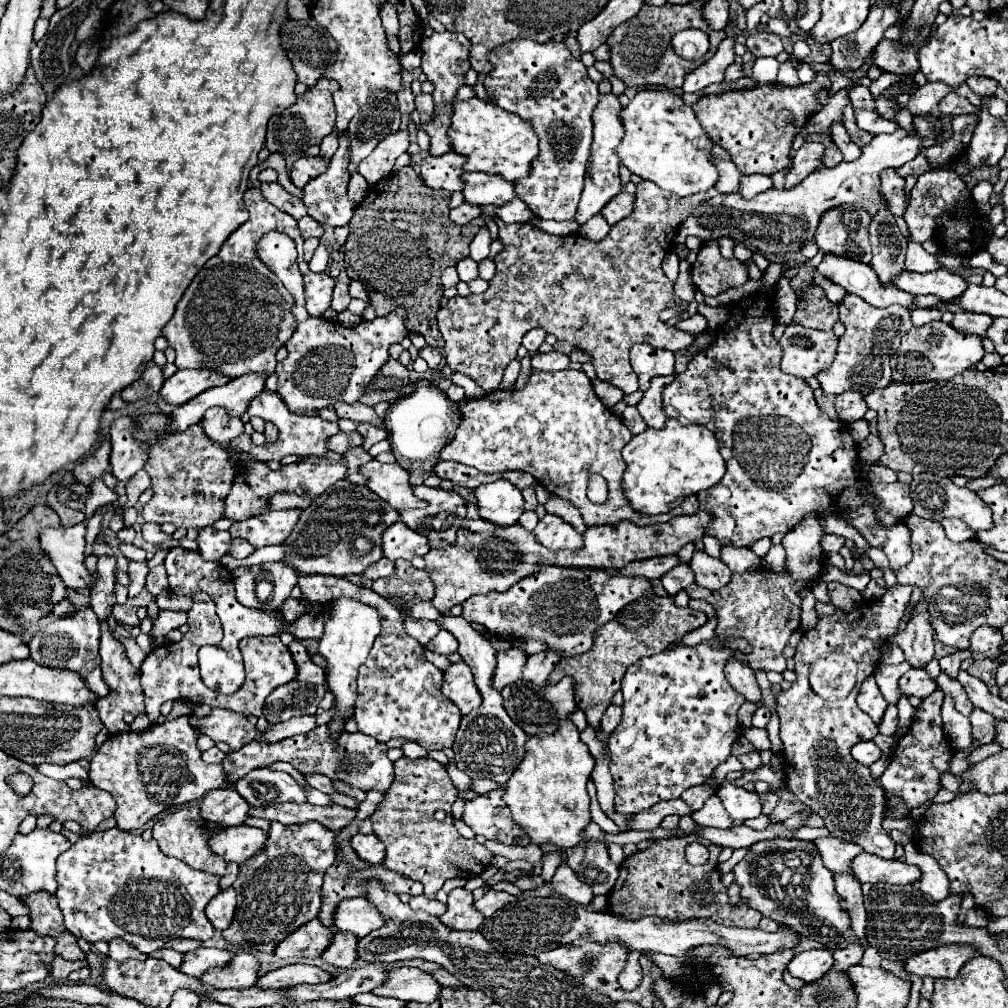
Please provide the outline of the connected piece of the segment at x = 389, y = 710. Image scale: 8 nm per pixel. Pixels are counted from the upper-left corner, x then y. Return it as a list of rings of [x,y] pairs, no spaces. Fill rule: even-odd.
[[[302,575],[298,579],[298,585],[302,589],[302,601],[324,605],[340,597],[352,597],[376,607],[376,611],[380,613],[382,631],[376,637],[370,657],[360,667],[358,675],[358,699],[354,711],[358,729],[380,743],[386,743],[394,737],[404,737],[408,741],[420,743],[428,751],[452,747],[462,713],[450,699],[444,699],[444,695],[440,695],[440,683],[444,677],[442,671],[428,663],[424,657],[424,647],[416,643],[416,639],[412,639],[408,633],[404,633],[404,613],[370,588],[356,587],[344,577]]]

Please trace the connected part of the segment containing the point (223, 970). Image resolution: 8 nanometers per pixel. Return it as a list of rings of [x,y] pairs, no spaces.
[[[236,951],[232,957],[232,963],[228,963],[226,967],[208,969],[200,981],[208,983],[216,989],[252,987],[258,979],[258,975],[256,975],[258,967],[260,967],[260,961],[254,955],[250,955],[246,951]]]

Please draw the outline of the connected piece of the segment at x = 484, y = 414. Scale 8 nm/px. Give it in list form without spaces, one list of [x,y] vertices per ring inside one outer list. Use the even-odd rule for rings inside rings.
[[[532,369],[530,381],[522,389],[498,389],[480,399],[462,399],[458,411],[460,425],[454,439],[440,451],[444,461],[470,465],[484,473],[526,471],[551,494],[564,497],[578,507],[586,527],[616,525],[620,521],[632,521],[646,527],[698,511],[698,499],[692,495],[666,515],[646,517],[632,513],[632,507],[628,507],[628,499],[620,489],[624,473],[620,451],[632,439],[632,433],[622,419],[602,405],[584,371],[564,369],[560,373],[544,373]],[[592,473],[600,473],[608,481],[610,497],[604,505],[594,505],[586,497],[586,485]]]

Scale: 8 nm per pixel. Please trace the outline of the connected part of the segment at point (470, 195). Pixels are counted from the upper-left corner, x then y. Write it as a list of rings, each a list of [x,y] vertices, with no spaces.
[[[464,173],[462,181],[466,183],[462,189],[464,201],[470,205],[504,205],[512,201],[516,195],[512,193],[512,183],[500,179],[498,175],[484,173]]]

